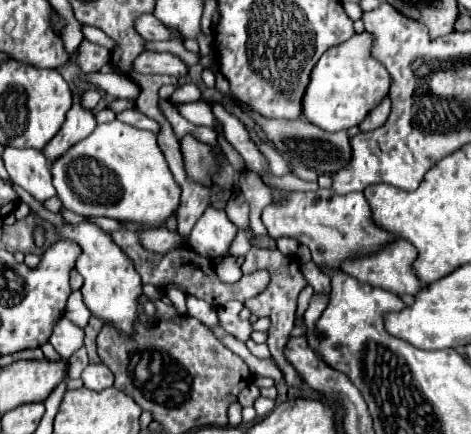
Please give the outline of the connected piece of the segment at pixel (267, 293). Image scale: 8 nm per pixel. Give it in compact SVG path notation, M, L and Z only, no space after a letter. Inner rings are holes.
M250 248L250 252L246 254L244 262L242 262L242 274L252 274L256 270L268 270L270 272L270 284L264 288L264 292L260 292L258 296L250 298L244 302L244 306L256 314L258 318L270 318L270 330L268 330L268 348L272 354L272 360L278 364L278 368L284 372L284 380L288 386L292 388L302 388L304 380L302 376L292 368L292 364L286 360L284 356L284 346L290 338L290 332L294 328L294 314L296 314L296 298L302 292L302 288L306 286L306 280L300 272L300 264L298 260L292 256L284 256L280 250L264 250L264 248Z

